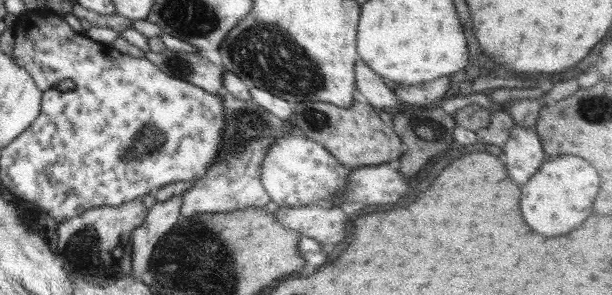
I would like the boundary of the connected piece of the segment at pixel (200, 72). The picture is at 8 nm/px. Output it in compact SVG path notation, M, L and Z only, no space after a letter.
M165 50L160 53L148 51L145 59L150 60L169 76L193 83L210 93L217 94L222 83L224 71L202 53L187 53Z

